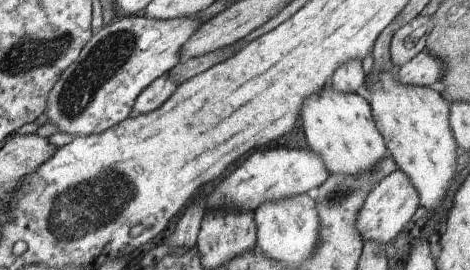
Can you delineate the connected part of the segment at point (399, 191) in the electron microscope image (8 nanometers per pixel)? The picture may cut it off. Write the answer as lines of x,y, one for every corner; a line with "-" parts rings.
397,169
381,179
380,183
374,186
367,195
356,218
357,230
362,234
364,242
377,241
386,244
405,228
405,224
411,222
411,217
417,212
419,206
418,190
403,169

